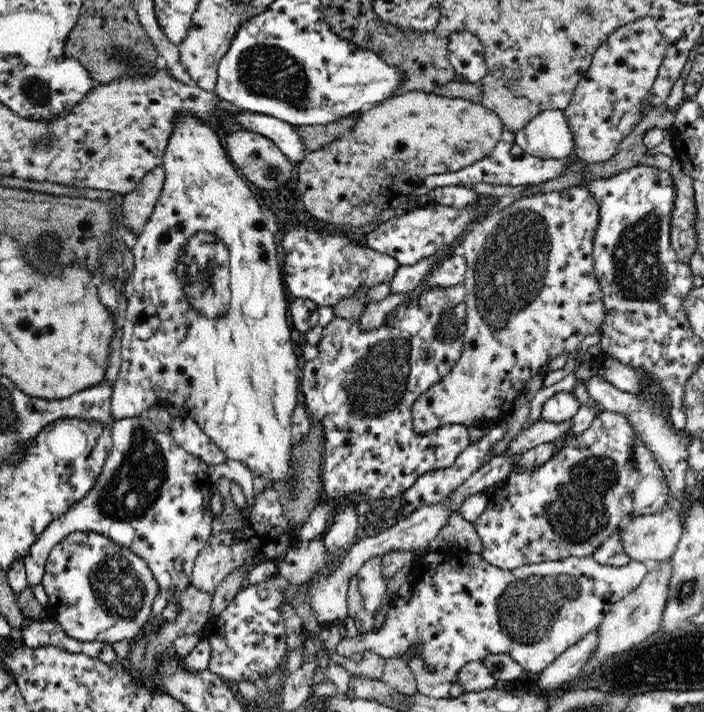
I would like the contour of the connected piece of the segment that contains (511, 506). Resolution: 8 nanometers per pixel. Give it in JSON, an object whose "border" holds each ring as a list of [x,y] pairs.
{"border":[[[598,414],[588,430],[562,438],[566,438],[562,448],[537,467],[523,470],[517,464],[520,457],[515,459],[502,488],[488,494],[490,499],[484,514],[473,522],[481,538],[481,556],[488,563],[514,570],[520,565],[592,556],[624,518],[658,514],[672,504],[662,468],[625,414]]]}

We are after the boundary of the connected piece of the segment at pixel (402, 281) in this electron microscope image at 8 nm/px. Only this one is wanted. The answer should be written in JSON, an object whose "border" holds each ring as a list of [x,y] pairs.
{"border":[[[444,245],[432,256],[423,258],[413,265],[400,265],[400,268],[396,270],[396,274],[394,274],[394,278],[392,278],[390,282],[392,295],[410,293],[422,282],[422,280],[424,280],[424,276],[430,275],[432,270],[435,271],[446,259],[449,259],[457,252],[458,249],[455,247]]]}

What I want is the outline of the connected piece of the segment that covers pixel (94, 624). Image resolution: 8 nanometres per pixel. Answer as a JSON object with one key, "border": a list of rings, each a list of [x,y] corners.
{"border":[[[74,532],[72,534],[68,534],[62,542],[59,542],[57,546],[53,547],[45,569],[46,572],[44,572],[44,578],[42,578],[41,585],[45,588],[49,600],[43,617],[47,620],[53,620],[60,623],[60,626],[62,626],[62,629],[66,631],[66,634],[74,639],[78,639],[82,642],[100,641],[110,643],[111,645],[120,640],[132,642],[140,632],[144,634],[142,629],[144,628],[144,624],[154,616],[152,612],[152,603],[158,594],[159,586],[156,579],[153,577],[152,571],[148,568],[148,565],[144,563],[144,560],[138,557],[138,555],[132,553],[132,551],[124,545],[114,543],[110,538],[103,534],[94,532]]]}

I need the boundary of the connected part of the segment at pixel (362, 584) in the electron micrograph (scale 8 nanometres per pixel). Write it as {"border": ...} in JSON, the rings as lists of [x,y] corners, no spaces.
{"border":[[[382,557],[372,558],[364,566],[361,566],[356,574],[364,608],[374,615],[380,609],[380,605],[387,595],[387,582],[381,571],[381,562]]]}

